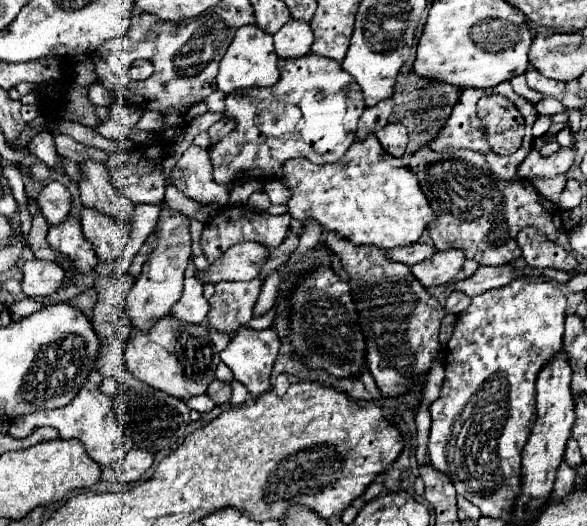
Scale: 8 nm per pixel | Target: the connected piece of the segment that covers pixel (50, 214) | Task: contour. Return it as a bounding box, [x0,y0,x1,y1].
[36,182,72,224]

